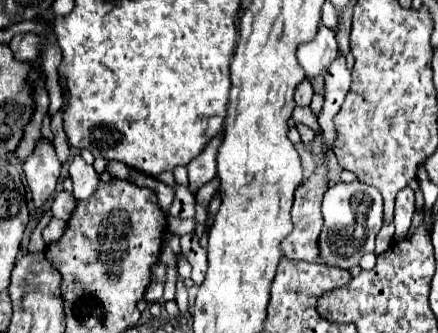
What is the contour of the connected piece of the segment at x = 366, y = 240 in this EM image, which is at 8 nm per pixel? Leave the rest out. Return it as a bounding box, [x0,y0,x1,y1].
[320,182,384,270]

